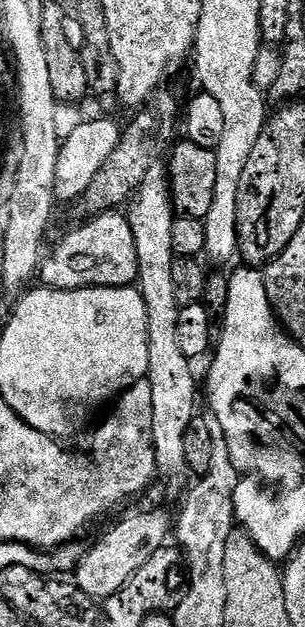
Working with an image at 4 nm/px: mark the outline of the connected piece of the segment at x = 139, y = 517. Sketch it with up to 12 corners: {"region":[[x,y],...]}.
{"region":[[163,510],[123,518],[80,557],[73,581],[106,600],[168,545]]}

